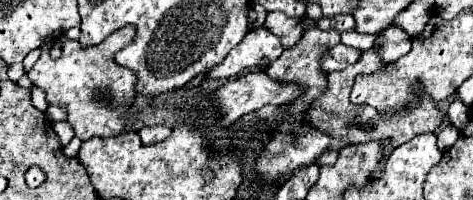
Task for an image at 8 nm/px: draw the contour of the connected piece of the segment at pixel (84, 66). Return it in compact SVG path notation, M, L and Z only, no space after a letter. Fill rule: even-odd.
M124 26L120 32L110 34L102 44L86 48L86 50L80 48L78 40L60 36L58 40L52 40L40 48L38 62L26 74L34 86L38 86L46 92L48 104L56 104L56 106L62 106L68 110L68 122L72 124L72 128L80 140L90 140L94 136L108 138L108 136L116 136L116 134L122 134L124 130L128 130L126 124L130 118L126 118L126 116L136 98L136 92L134 92L136 76L128 68L118 66L114 62L114 54L120 48L124 48L126 44L130 44L130 40L134 38L134 32L136 30L132 26ZM54 42L60 42L60 48L62 48L60 58L50 56L50 48L54 46ZM94 88L108 88L110 98L114 98L114 100L110 100L110 104L104 104L98 98L94 100Z

